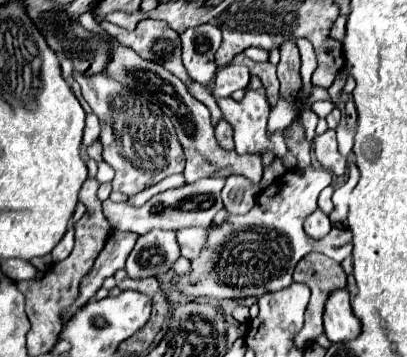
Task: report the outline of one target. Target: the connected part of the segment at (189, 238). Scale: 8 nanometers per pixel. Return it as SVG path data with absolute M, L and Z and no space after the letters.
M188 227L188 229L176 231L176 235L178 235L178 243L180 243L180 249L182 249L182 255L194 261L200 255L200 249L204 249L206 229Z

